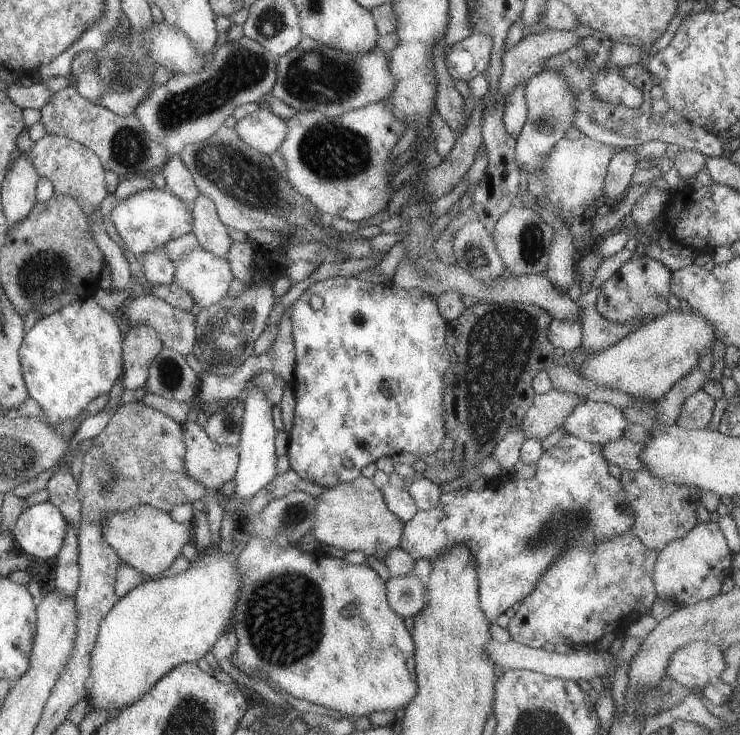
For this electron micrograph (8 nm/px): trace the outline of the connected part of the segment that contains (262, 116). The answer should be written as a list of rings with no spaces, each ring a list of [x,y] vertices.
[[[264,109],[238,119],[234,128],[248,146],[267,155],[279,148],[288,132],[287,122]]]

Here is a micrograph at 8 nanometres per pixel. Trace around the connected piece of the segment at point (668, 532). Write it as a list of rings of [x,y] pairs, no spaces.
[[[646,468],[633,472],[622,469],[621,474],[619,481],[626,491],[625,503],[635,520],[631,531],[648,549],[660,553],[671,540],[682,538],[697,525],[694,487],[666,482]]]

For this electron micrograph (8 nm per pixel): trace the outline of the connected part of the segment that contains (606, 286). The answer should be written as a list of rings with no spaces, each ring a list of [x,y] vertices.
[[[635,255],[604,282],[595,307],[609,321],[624,323],[638,318],[645,325],[670,310],[668,297],[671,294],[671,276],[671,270],[662,262],[648,256],[640,258]]]

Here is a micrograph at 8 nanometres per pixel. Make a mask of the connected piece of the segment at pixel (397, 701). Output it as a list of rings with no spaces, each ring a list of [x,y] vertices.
[[[253,537],[247,539],[240,552],[238,552],[238,556],[241,564],[246,568],[245,574],[248,577],[243,580],[243,591],[239,594],[237,611],[233,616],[232,630],[239,640],[231,658],[232,664],[236,668],[239,668],[245,675],[259,676],[266,684],[274,684],[281,691],[284,690],[284,692],[290,693],[294,698],[308,700],[312,704],[319,704],[329,710],[337,710],[347,714],[349,718],[368,717],[374,711],[404,709],[414,698],[414,695],[418,692],[417,680],[414,674],[416,665],[414,641],[404,625],[404,619],[391,609],[387,599],[387,586],[377,571],[369,567],[367,563],[353,565],[344,557],[333,558],[325,555],[320,550],[316,550],[312,554],[303,552],[300,550],[298,543],[281,547]]]

